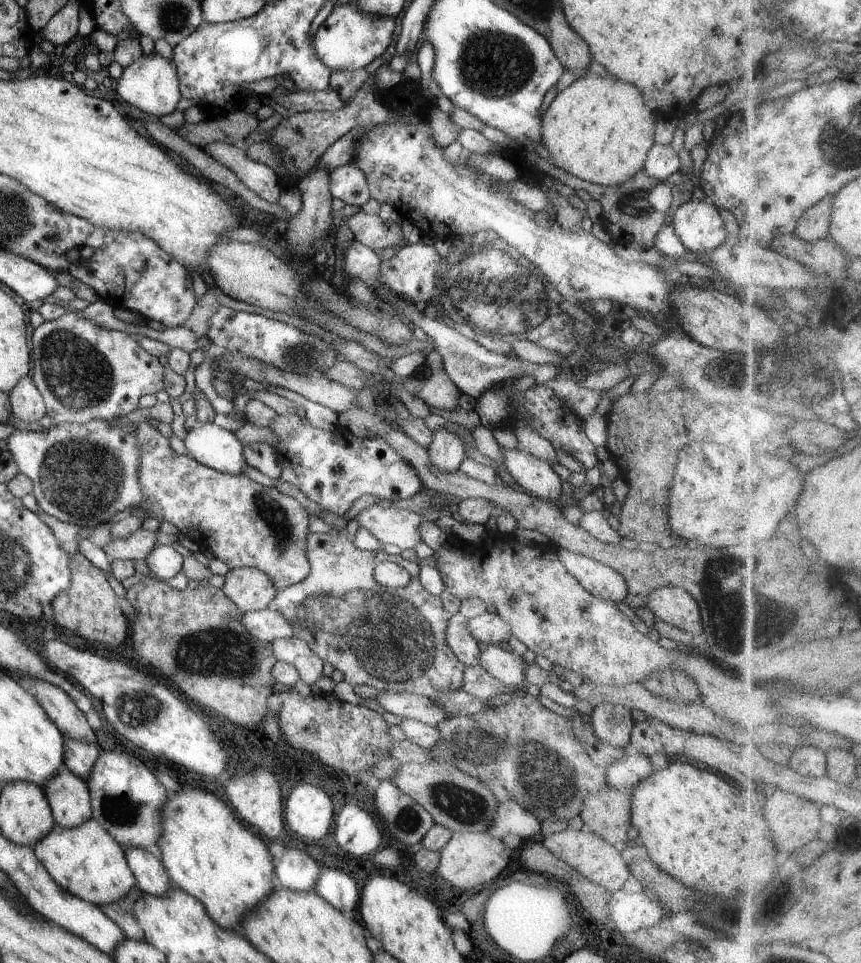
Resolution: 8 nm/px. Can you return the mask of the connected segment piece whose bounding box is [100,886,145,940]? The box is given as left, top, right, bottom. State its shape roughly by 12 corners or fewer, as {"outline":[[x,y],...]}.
{"outline":[[142,892],[100,907],[124,931],[126,939],[145,940],[132,912]]}

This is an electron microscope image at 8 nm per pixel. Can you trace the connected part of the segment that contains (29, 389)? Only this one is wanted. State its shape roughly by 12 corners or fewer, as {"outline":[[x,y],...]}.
{"outline":[[29,374],[8,395],[14,417],[46,415],[43,396]]}

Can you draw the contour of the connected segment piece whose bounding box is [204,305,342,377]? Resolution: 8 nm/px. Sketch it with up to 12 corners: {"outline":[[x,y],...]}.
{"outline":[[220,305],[210,343],[298,375],[339,354],[320,337]]}

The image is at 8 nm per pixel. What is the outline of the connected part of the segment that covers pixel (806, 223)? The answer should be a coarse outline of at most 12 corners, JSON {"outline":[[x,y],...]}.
{"outline":[[835,196],[814,205],[796,234],[807,241],[830,238]]}

